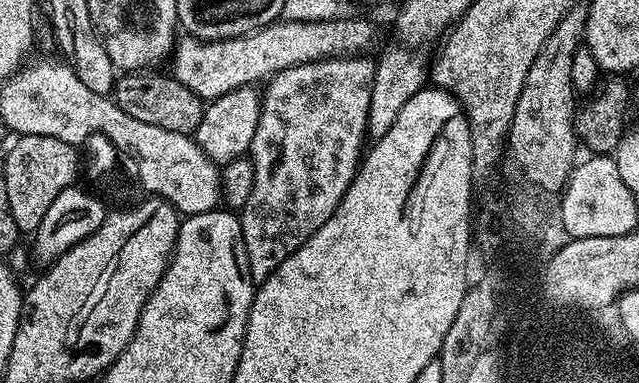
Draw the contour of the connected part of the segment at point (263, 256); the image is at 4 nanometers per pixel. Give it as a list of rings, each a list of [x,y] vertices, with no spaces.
[[[341,57],[338,59],[319,59],[313,63],[303,63],[297,67],[282,69],[267,80],[260,101],[258,129],[254,129],[254,139],[250,152],[250,160],[253,165],[253,188],[250,189],[249,199],[238,215],[242,225],[244,248],[248,254],[248,267],[252,270],[253,284],[259,285],[263,283],[266,277],[270,277],[270,273],[274,273],[274,269],[278,269],[278,265],[282,265],[282,261],[286,261],[286,257],[290,257],[290,253],[297,251],[318,228],[326,225],[326,221],[338,209],[346,189],[355,179],[356,172],[362,162],[360,146],[366,143],[368,114],[370,113],[370,89],[372,88],[375,72],[376,64],[371,58],[368,60],[368,57]]]

